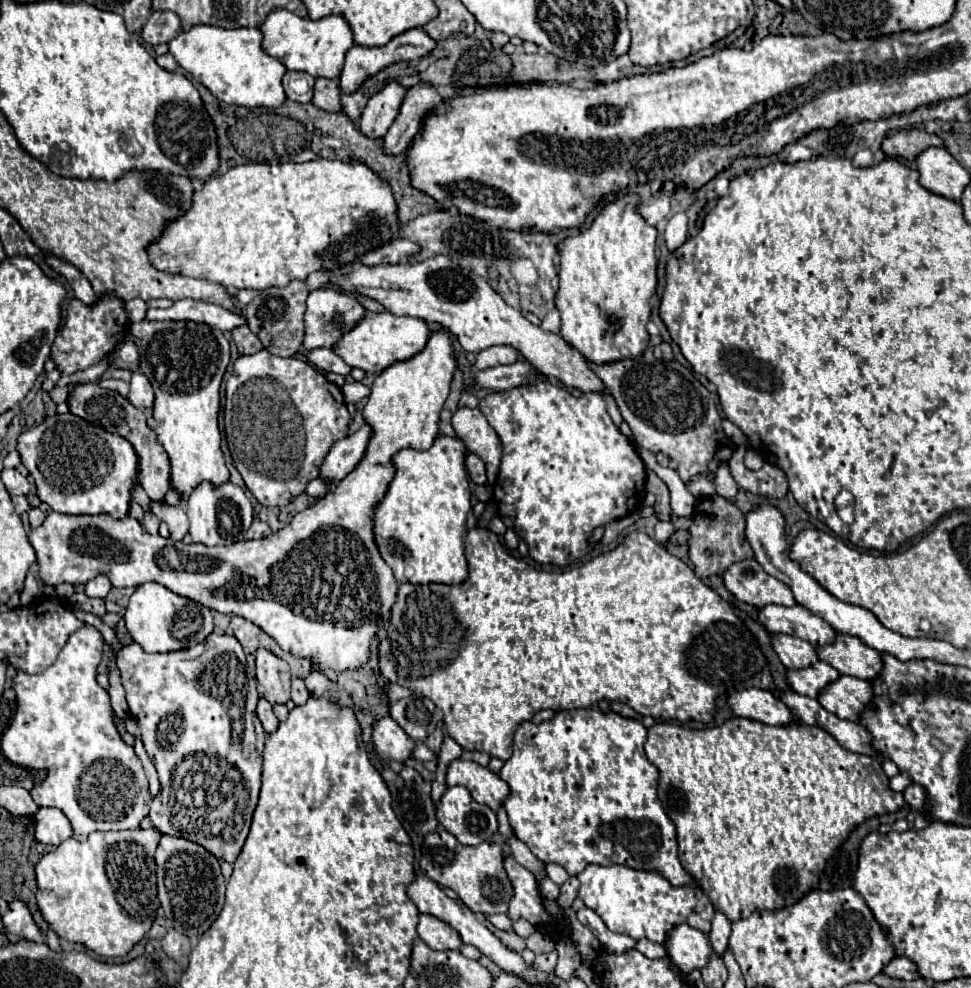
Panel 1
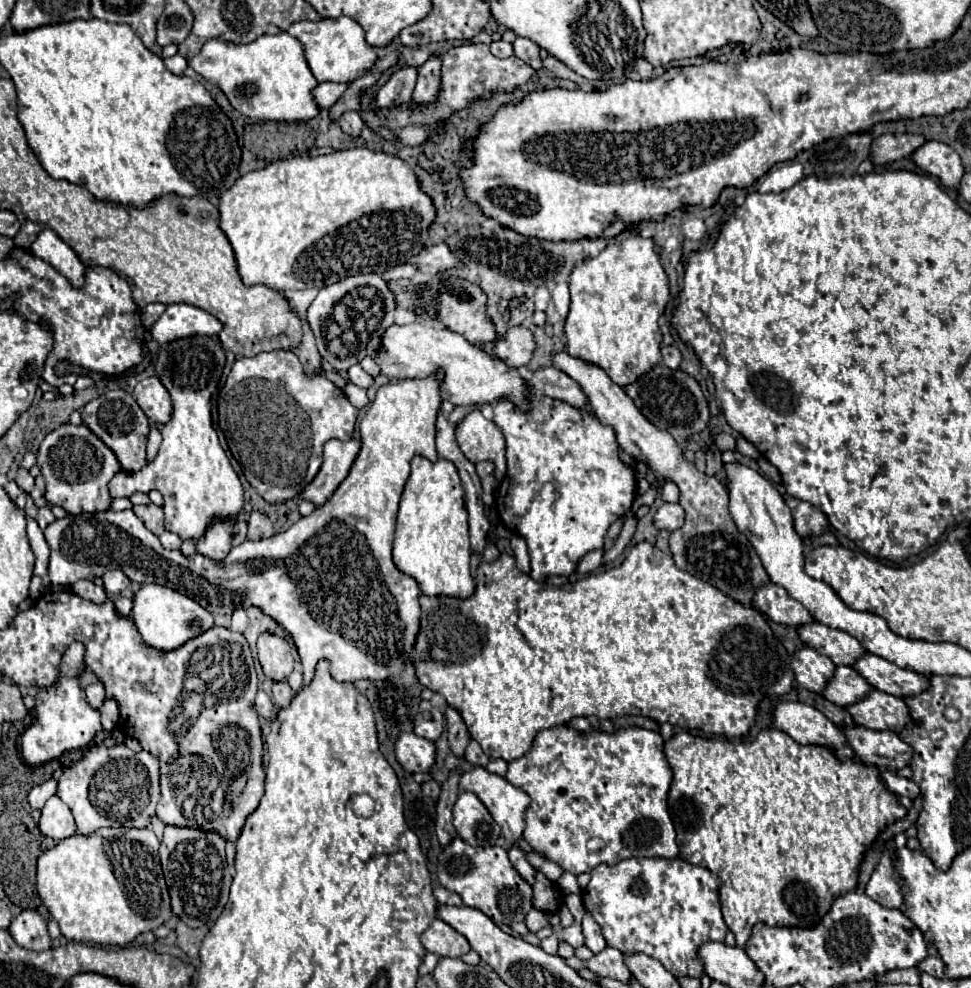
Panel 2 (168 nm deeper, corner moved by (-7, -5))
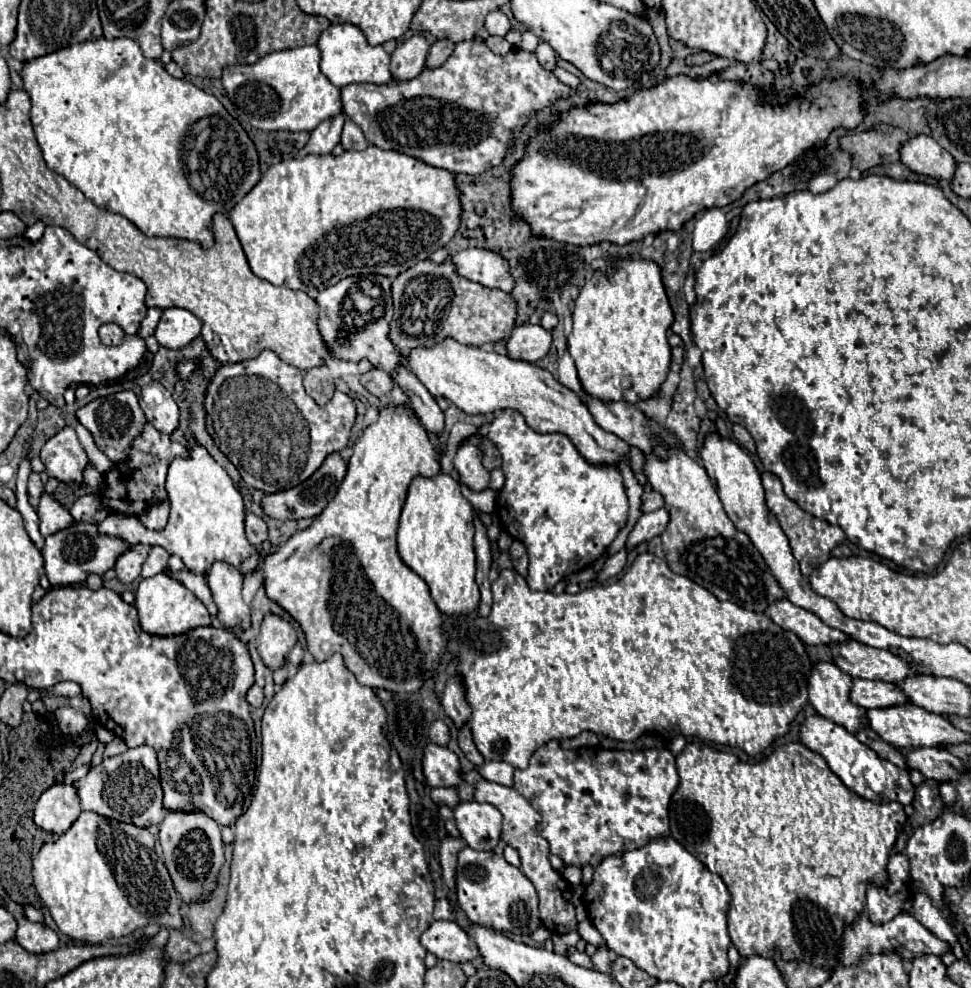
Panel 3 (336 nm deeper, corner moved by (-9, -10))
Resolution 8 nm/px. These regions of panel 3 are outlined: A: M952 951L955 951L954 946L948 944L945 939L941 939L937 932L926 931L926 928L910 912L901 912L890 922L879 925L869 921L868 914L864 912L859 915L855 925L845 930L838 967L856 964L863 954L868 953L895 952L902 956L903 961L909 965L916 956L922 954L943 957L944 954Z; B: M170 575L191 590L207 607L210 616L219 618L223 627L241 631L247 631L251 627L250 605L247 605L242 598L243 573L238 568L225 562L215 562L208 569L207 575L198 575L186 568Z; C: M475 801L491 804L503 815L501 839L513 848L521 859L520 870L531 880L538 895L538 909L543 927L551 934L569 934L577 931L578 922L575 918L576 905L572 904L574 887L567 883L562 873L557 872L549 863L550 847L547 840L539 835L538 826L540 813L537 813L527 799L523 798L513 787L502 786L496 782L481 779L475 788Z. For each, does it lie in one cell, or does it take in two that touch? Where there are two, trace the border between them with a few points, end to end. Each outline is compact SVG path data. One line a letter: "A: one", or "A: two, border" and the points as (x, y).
A: one
B: two, border (206, 575), (206, 584), (216, 605), (216, 615)
C: one

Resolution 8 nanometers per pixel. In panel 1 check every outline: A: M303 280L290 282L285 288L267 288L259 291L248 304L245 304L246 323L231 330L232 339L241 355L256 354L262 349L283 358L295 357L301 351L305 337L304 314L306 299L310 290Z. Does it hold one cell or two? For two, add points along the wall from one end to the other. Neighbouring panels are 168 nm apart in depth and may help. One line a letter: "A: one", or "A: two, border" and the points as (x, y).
A: two, border (246, 322), (249, 328), (259, 337), (263, 348)

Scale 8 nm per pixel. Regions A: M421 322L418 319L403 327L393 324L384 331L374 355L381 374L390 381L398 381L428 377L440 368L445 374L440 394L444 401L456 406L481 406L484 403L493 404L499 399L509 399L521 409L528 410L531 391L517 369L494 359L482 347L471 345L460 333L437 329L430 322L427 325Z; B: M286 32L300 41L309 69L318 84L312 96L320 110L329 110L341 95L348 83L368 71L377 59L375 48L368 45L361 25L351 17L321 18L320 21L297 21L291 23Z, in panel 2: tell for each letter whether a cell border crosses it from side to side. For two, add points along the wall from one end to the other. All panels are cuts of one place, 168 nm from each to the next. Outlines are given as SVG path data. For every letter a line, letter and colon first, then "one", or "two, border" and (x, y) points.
A: one
B: two, border (318, 83), (321, 81), (333, 81), (345, 82), (347, 84)

